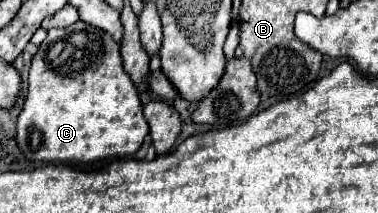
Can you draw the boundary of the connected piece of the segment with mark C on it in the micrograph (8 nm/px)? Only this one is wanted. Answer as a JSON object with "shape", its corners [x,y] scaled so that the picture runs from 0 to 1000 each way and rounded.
{"shape":[[[204,99],[172,136],[135,136],[103,211],[77,333],[77,437],[45,568],[45,681],[82,756],[251,765],[352,728],[394,624],[368,437],[325,324],[315,211],[267,136]]]}

